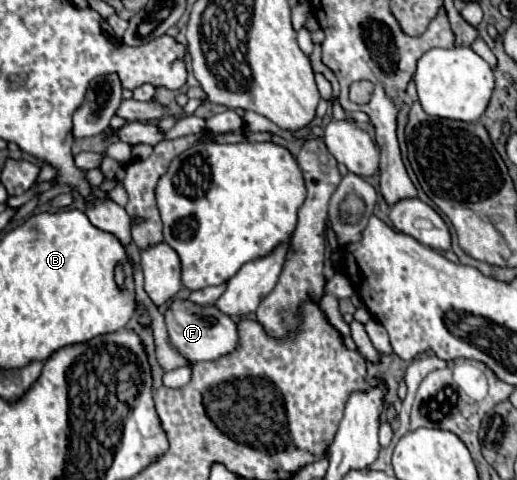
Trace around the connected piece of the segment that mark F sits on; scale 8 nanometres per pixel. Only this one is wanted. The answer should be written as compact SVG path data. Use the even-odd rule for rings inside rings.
M174 299L170 303L170 309L164 313L164 317L166 317L170 343L178 349L178 353L182 353L192 361L216 361L228 353L234 353L240 345L236 321L222 315L214 305L200 307L190 301Z

